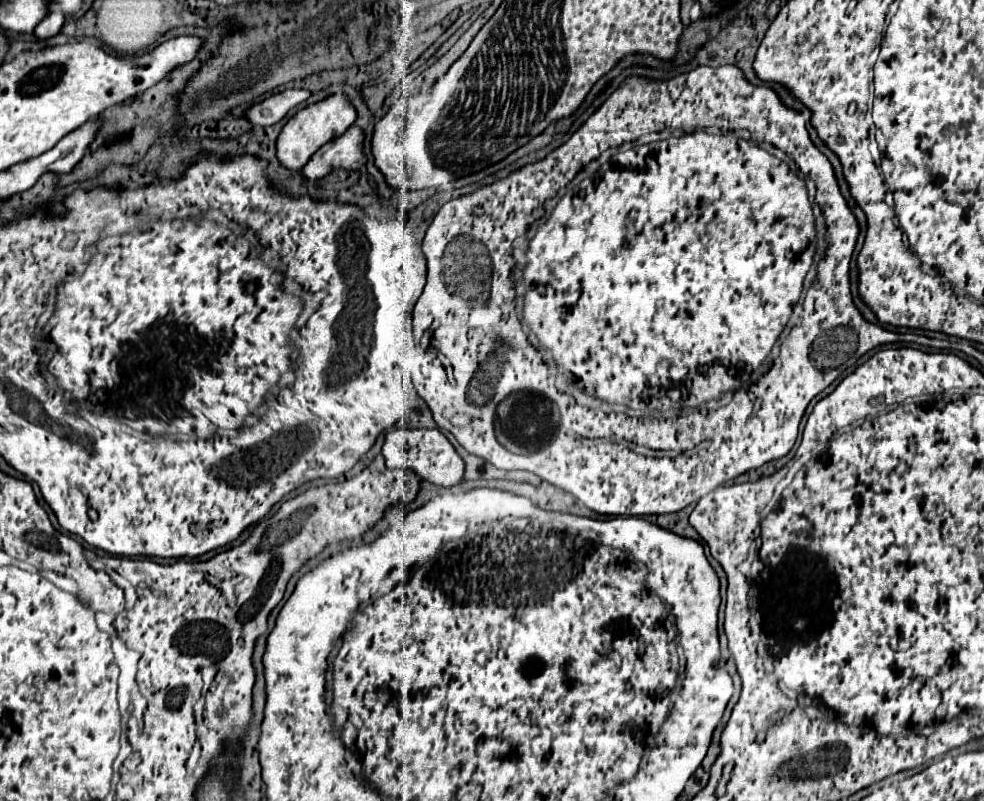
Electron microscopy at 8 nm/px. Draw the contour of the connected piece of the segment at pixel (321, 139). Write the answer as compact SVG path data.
M333 95L323 99L321 103L315 105L307 105L305 109L301 109L291 121L285 123L285 127L279 133L277 139L277 159L283 167L291 169L291 171L299 171L301 167L305 167L305 163L311 159L311 155L325 143L329 143L331 139L343 135L357 119L355 109L347 103L347 99L343 95Z

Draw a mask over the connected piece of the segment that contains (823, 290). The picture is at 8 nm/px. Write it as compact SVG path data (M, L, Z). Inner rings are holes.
M723 65L723 66L721 66L721 67L717 67L717 69L713 69L713 67L697 67L697 69L695 69L695 71L691 71L691 73L681 73L681 74L679 74L679 75L677 75L677 76L676 76L676 77L674 77L674 78L671 78L671 79L669 79L669 80L666 80L666 81L663 81L663 83L655 83L655 81L647 81L647 79L641 79L641 77L629 77L629 79L627 79L627 81L625 81L625 83L623 83L623 85L621 85L621 87L619 87L619 89L617 89L617 91L615 91L615 93L613 93L613 95L611 95L611 97L609 97L609 99L607 99L607 101L605 101L605 103L603 103L603 105L601 105L601 107L599 107L599 109L597 109L597 111L595 111L595 113L593 113L593 115L591 115L591 117L589 117L589 119L587 119L587 121L585 121L585 123L583 123L583 125L581 125L581 129L579 129L579 131L577 131L577 133L573 133L573 137L571 137L571 139L569 139L569 141L567 141L567 143L565 143L565 145L561 145L561 147L559 147L559 149L557 149L557 151L553 151L553 153L549 153L549 155L547 155L547 157L545 157L545 159L543 159L543 161L539 161L539 163L533 163L533 165L527 165L527 167L523 167L523 169L519 169L519 171L515 171L515 173L511 173L511 175L509 175L509 177L507 177L507 179L503 179L503 181L497 181L497 183L493 183L493 185L489 185L489 187L479 187L479 189L477 189L477 191L475 191L475 193L471 193L471 195L465 195L465 197L459 197L459 199L451 199L451 201L449 201L449 203L445 203L445 205L443 205L443 207L441 207L441 211L439 211L439 213L437 213L437 215L435 215L435 219L433 219L433 223L431 223L431 225L429 225L429 229L427 229L427 235L425 235L425 241L423 241L423 253L425 253L425 257L427 257L427 285L425 285L425 287L427 287L427 289L431 289L431 287L433 287L433 293L431 293L431 291L425 291L425 295L421 295L421 297L419 297L419 301L417 301L417 302L416 302L416 304L415 304L415 306L414 306L414 308L413 308L413 327L429 327L429 331L425 331L425 333L417 333L417 337L415 337L415 339L417 339L417 342L415 342L415 344L416 344L416 345L415 345L415 346L416 346L416 347L417 347L417 356L416 356L416 358L415 358L415 359L414 359L414 361L412 361L412 362L411 362L411 364L412 364L412 365L413 365L413 366L412 366L412 367L414 367L414 368L413 368L413 369L414 369L414 374L413 374L413 376L412 376L412 380L413 380L413 383L414 383L414 387L415 387L415 389L417 389L417 393L419 393L419 397L421 397L421 399L423 399L423 401L425 401L425 403L427 403L427 405L429 405L429 409L431 409L431 413L433 413L433 419L435 419L435 423L437 423L437 425L439 425L439 427L441 427L441 429L445 429L445 431L449 431L449 433L453 433L453 435L455 435L455 439L457 439L457 441L459 441L459 443L461 443L461 445L463 445L463 447L465 447L465 449L467 449L467 451L469 451L469 453L473 453L473 455L477 455L477 457L481 457L481 459L485 459L485 461L489 461L489 463L493 463L493 465L495 465L495 467L497 467L497 469L505 469L505 471L513 471L513 469L521 469L521 471L531 471L531 473L535 473L535 475L537 475L537 477L541 477L541 479L543 479L543 481L549 481L549 483L551 483L551 485L557 485L557 487L561 487L561 489L565 489L565 491L569 491L569 493L573 493L573 495L575 495L575 497L577 497L577 499L579 499L579 501L581 501L581 503L585 503L585 505L587 505L587 507L589 507L589 509L591 509L591 511L595 511L595 513L601 513L601 515L661 515L661 513L675 513L675 511L681 511L681 509L685 509L685 507L687 507L687 505L691 505L691 503L693 503L693 501L699 501L699 499L701 499L701 497L703 497L703 495L707 495L707 493L709 493L709 491L713 491L713 489L715 489L715 487L717 487L717 485L723 485L723 483L727 483L727 481L731 481L731 479L735 479L735 477L739 477L739 475L743 475L743 473L747 473L747 471L751 471L751 469L757 469L757 467L761 467L761 465L765 465L765 463L769 463L769 461L775 461L775 459L781 459L781 457L783 457L783 455L787 455L787 453L789 453L789 451L791 451L791 447L793 447L793 445L795 445L795 439L797 439L797 429L799 429L799 426L800 426L800 423L801 423L801 417L803 417L803 413L805 413L805 409L807 409L807 405L809 405L809 401L811 401L811 399L813 399L813 397L815 397L815 395L817 395L817 394L819 394L819 393L820 393L820 392L821 392L821 391L822 391L822 390L824 390L824 389L827 389L827 387L829 387L829 385L831 385L831 383L833 383L833 381L835 381L835 379L837 379L837 377L839 377L839 375L841 375L841 373L845 373L845 371L847 371L847 367L853 367L853 365L855 365L855 361L857 361L857 359L859 359L859 357L861 357L861 355L865 355L865 353L867 353L867 351L871 351L871 349L875 349L875 347L881 347L881 345L887 345L887 343L895 343L895 341L905 341L905 335L897 335L897 333L891 333L891 331L885 331L885 329L881 329L881 327L879 327L879 325L873 325L873 323L867 323L867 321L865 321L865 319L863 319L863 317L861 317L861 315L859 315L859 311L857 311L857 307L855 307L855 305L853 305L853 297L851 297L851 289L849 289L849 261L851 261L851 255L853 255L853 249L855 249L855 241L857 241L857 235L859 235L859 229L857 229L857 221L855 221L855 217L853 217L853 213L851 213L851 211L849 211L849 207L847 207L847 203L845 203L845 199L843 199L843 195L841 195L841 191L839 191L839 187L837 187L837 179L835 179L835 175L833 175L833 167L831 167L831 163L829 163L829 161L827 161L827 157L825 157L825 155L823 155L823 153L821 153L821 151L819 151L819 149L817 149L817 147L815 147L815 145L813 145L813 143L811 143L811 139L809 139L809 133L807 133L807 121L805 121L805 119L803 119L803 115L801 115L801 113L797 113L797 111L791 111L791 109L787 109L787 107L783 107L783 105L781 105L781 101L779 101L779 99L777 99L777 93L775 93L775 91L771 91L771 89L769 89L769 87L768 87L768 86L767 86L767 85L765 85L765 84L763 84L763 85L761 85L761 86L754 86L754 85L752 85L752 84L751 84L751 83L749 83L749 81L747 81L747 79L745 79L745 77L744 77L744 75L743 75L743 72L742 72L742 71L741 71L741 69L739 69L739 67L737 67L737 66L736 66L736 65ZM703 127L719 127L719 129L721 129L721 131L723 131L723 133L727 133L727 131L734 131L734 135L707 135L707 133L701 133L701 131L697 131L697 129L703 129ZM675 129L681 129L681 131L683 131L683 133L685 133L685 135L671 135L671 137L669 137L669 136L670 136L670 134L671 134L671 133L673 133L673 131L675 131ZM627 141L635 141L635 142L634 142L634 144L637 144L637 145L643 145L643 147L637 147L637 145L635 145L635 147L633 147L633 149L629 149L629 151L625 151L625 153L617 153L617 152L619 152L619 151L620 151L620 149L621 149L621 148L623 148L623 149L624 149L624 148L625 148L625 147L624 147L624 146L619 146L619 145L623 145L623 143L627 143ZM788 155L789 155L789 157L790 157L790 158L791 158L791 159L792 159L792 160L793 160L793 161L794 161L794 162L795 162L795 164L796 164L796 170L797 170L797 171L799 171L799 172L801 172L801 173L802 173L802 174L805 174L805 175L807 175L807 176L806 176L806 177L805 177L805 181L806 181L806 186L807 186L807 189L805 189L805 181L803 181L803 177L801 177L801 175L799 175L799 173L797 173L797 171L795 171L795 169L789 169L789 165L785 165L785 163L781 163L781 162L786 162L786 163L789 163L789 162L790 162L790 161L791 161L791 160L790 160L790 158L789 158L789 157L788 157ZM569 181L572 181L572 182L571 182L571 187L573 187L573 186L575 186L575 185L578 185L578 184L579 184L579 183L580 183L580 182L581 182L581 185L579 185L579 187L577 187L577 189L573 189L573 191L571 191L571 193L567 193L567 195L565 195L565 197L563 197L563 199L561 199L561 201L559 201L559 199L560 199L560 196L559 196L559 195L557 195L557 193L559 193L559 191L561 191L561 189L565 189L565 187L567 187L567 185L569 185ZM545 208L546 208L546 209L548 209L548 210L549 210L549 211L550 211L550 210L552 210L552 209L553 209L553 211L552 211L552 212L551 212L551 213L550 213L550 214L549 214L549 215L548 215L548 214L547 214L547 216L546 216L546 221L545 221L545 223L543 223L543 225L539 225L539 229L537 229L537 233L535 233L535 231L536 231L536 228L537 228L537 226L538 226L538 224L539 224L539 221L537 221L537 219L541 219L541 217L543 217L543 215L545 215ZM534 233L535 233L535 237L533 237L533 239L531 239L531 241L529 241L529 323L527 323L527 325L529 325L529 327L531 327L531 329L533 329L533 331L535 331L535 333L537 333L537 337L539 337L539 341L541 341L541 346L542 346L542 348L544 348L544 350L545 350L545 353L547 353L547 354L548 354L548 355L550 355L550 356L551 356L551 357L553 357L553 360L554 360L554 362L555 362L555 366L556 366L556 368L557 368L557 369L558 369L558 370L559 370L559 371L562 371L562 372L566 372L566 371L567 371L567 373L569 373L569 375L573 375L573 377L575 377L575 379L577 379L577 383L579 383L579 387L581 387L581 389L585 389L585 393L589 393L589 395L595 395L595 397L599 397L599 399L603 399L603 401L629 401L629 403L631 403L631 407L633 407L633 409L639 409L639 411L643 411L643 413L653 413L653 415L649 415L649 416L648 416L648 417L643 417L643 419L641 419L641 417L629 417L629 415L625 415L625 413L621 413L621 415L617 415L617 413L605 413L605 411L601 411L601 415L603 415L603 417L601 417L601 419L597 419L597 421L595 421L595 423L593 423L593 415L583 415L583 411L581 411L581 399L575 399L575 397L573 397L573 395L571 395L571 397L567 397L567 401L569 401L569 407L561 407L561 431L557 431L557 435L577 435L577 439L553 439L553 443L549 443L549 447L545 447L545 451L537 451L537 455L509 455L509 451L505 451L505 447L501 447L501 445L499 445L499 443L497 443L497 439L495 439L495 435L493 435L493 419L495 419L495 412L496 412L496 408L497 408L497 403L499 403L499 401L501 401L501 399L505 399L505 397L507 397L507 395L509 395L509 393L513 393L513 391L523 391L523 389L525 389L525 379L523 379L523 375L521 375L521 371L525 371L525 365L521 365L521 355L517 355L517 339L525 339L525 337L527 337L527 335L525 335L525 333L523 333L523 331L521 331L521 325L519 325L519 319L517 319L517 313L515 313L515 305L513 305L513 301L515 301L515 279L513 279L513 276L514 276L514 277L515 277L515 278L516 278L516 279L517 279L517 280L518 280L518 281L520 281L520 284L516 284L516 291L517 291L517 293L518 293L518 292L521 292L521 293L522 293L522 294L524 294L524 293L525 293L525 292L526 292L526 291L527 291L527 290L528 290L528 289L525 289L525 287L524 287L524 282L523 282L523 278L522 278L522 270L523 270L523 268L524 268L524 267L525 267L525 265L526 265L526 263L527 263L527 259L526 259L526 256L525 256L525 244L526 244L526 241L527 241L527 240L529 240L529 239L530 239L530 238L531 238L531 237L532 237L532 236L533 236L533 234L534 234ZM475 299L489 299L489 301L491 301L491 307L497 307L497 309L499 309L499 311L497 311L497 313L499 313L499 317L497 317L497 315L495 315L495 317L493 317L493 313L491 313L491 307L489 307L489 321L485 321L485 315L483 315L483 313L481 313L481 307L471 307L471 303L469 303L469 301L475 301ZM783 327L785 327L785 329L784 329L784 333L783 333L783 334L785 334L785 335L786 335L786 333L787 333L787 332L788 332L788 331L789 331L789 330L790 330L790 329L791 329L791 331L789 331L789 335L787 335L787 337L785 337L785 347L789 347L789 351L787 351L787 355L785 355L785 347L783 347L783 357L779 357L779 359L777 359L777 361L773 361L773 363L777 363L777 365L773 365L773 363L771 363L771 367L769 367L769 369L767 369L767 373L765 373L765 375L761 375L761 377L759 377L759 379L757 379L757 381L751 381L751 387L749 387L749 391L745 391L745 395L737 395L737 393L735 393L735 405L719 405L719 409L713 409L713 405L711 405L711 409L709 409L709 411L707 411L707 409L703 409L703 403L707 403L707 401L711 401L711 399L719 399L719 397L721 397L721 395L723 395L723 393L729 393L729 391L735 391L735 389L739 389L739 387L741 387L741 383L743 383L743 379L747 379L747 377L755 377L755 375L757 375L757 373L759 373L759 367L761 367L761 363L763 363L763 361L765 361L765 359L767 359L767 355L769 355L769 353L771 353L771 349L773 349L773 345L775 345L775 341L777 341L777 339L779 339L779 335L781 335L781 331L783 331ZM493 331L497 331L497 341L495 341L495 339L493 339L493 337L489 337L489 335L493 335ZM497 343L499 343L499 351L501 351L501 353L507 353L507 351L513 351L513 355L509 355L509 357L507 357L507 355L503 355L503 359L501 359L501 357L489 357L489 355L493 355L493 347L497 347Z

